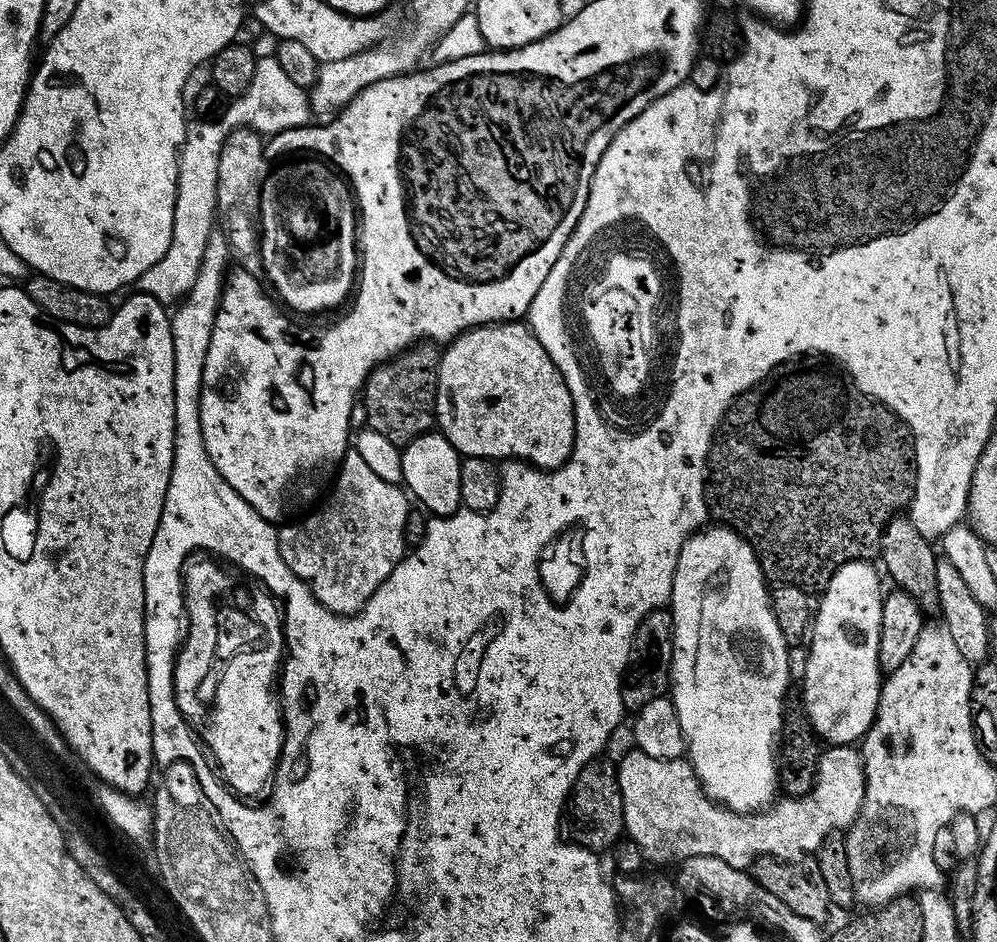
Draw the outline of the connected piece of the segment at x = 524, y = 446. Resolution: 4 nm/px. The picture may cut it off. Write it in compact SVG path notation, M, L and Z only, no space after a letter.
M501 322L499 324L481 324L478 328L469 328L467 332L460 333L441 351L440 369L436 375L436 422L435 427L454 446L461 457L481 456L493 462L505 460L522 460L532 465L533 468L551 470L562 467L570 458L576 445L576 419L574 418L574 402L558 366L542 350L542 342L532 333L531 328L524 322Z

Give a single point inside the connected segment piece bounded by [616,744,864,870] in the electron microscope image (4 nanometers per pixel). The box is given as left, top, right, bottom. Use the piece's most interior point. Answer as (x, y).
(667, 814)

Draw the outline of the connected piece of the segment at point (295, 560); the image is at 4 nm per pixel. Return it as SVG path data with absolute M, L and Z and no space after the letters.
M355 450L344 453L331 488L328 501L317 512L309 511L291 522L279 525L276 533L278 550L282 554L282 562L294 570L294 574L312 591L322 606L338 616L352 616L364 607L374 590L378 590L378 586L390 578L390 570L394 570L394 566L398 566L398 562L406 555L404 527L410 511L410 496L400 484L391 484L378 478L378 474L374 474L374 470L370 470L368 463L363 460L362 454Z

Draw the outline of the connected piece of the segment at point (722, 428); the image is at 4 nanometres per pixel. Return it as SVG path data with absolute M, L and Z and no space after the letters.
M805 354L799 358L785 360L774 368L766 379L759 380L737 400L731 401L721 416L724 417L716 428L716 436L711 437L712 445L706 457L708 507L711 515L720 519L717 521L721 525L735 528L756 549L762 574L765 580L773 585L789 584L798 586L809 594L823 593L832 575L842 565L849 564L852 560L871 561L875 552L877 555L880 535L883 534L885 526L911 505L916 494L916 475L913 474L912 468L908 468L908 432L904 432L904 424L896 424L888 407L861 390L856 381L830 356Z

